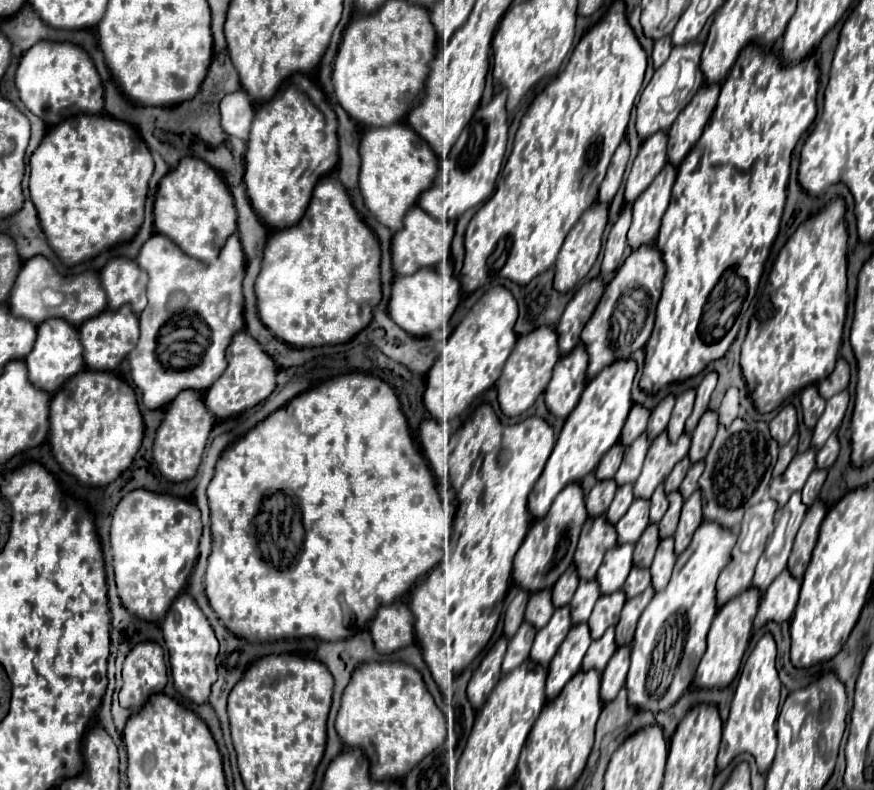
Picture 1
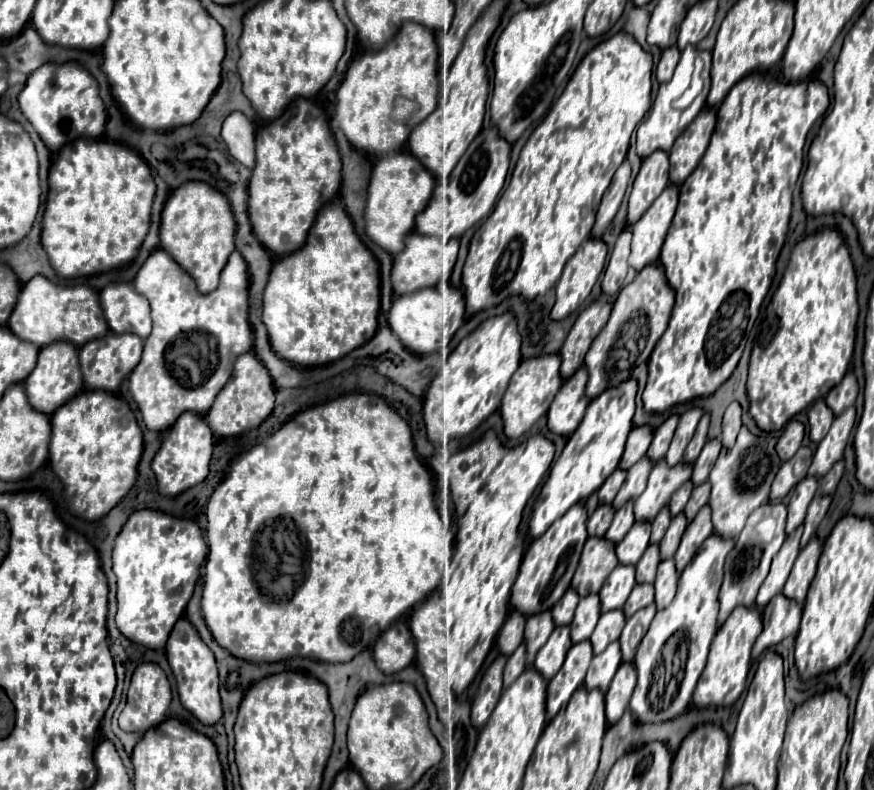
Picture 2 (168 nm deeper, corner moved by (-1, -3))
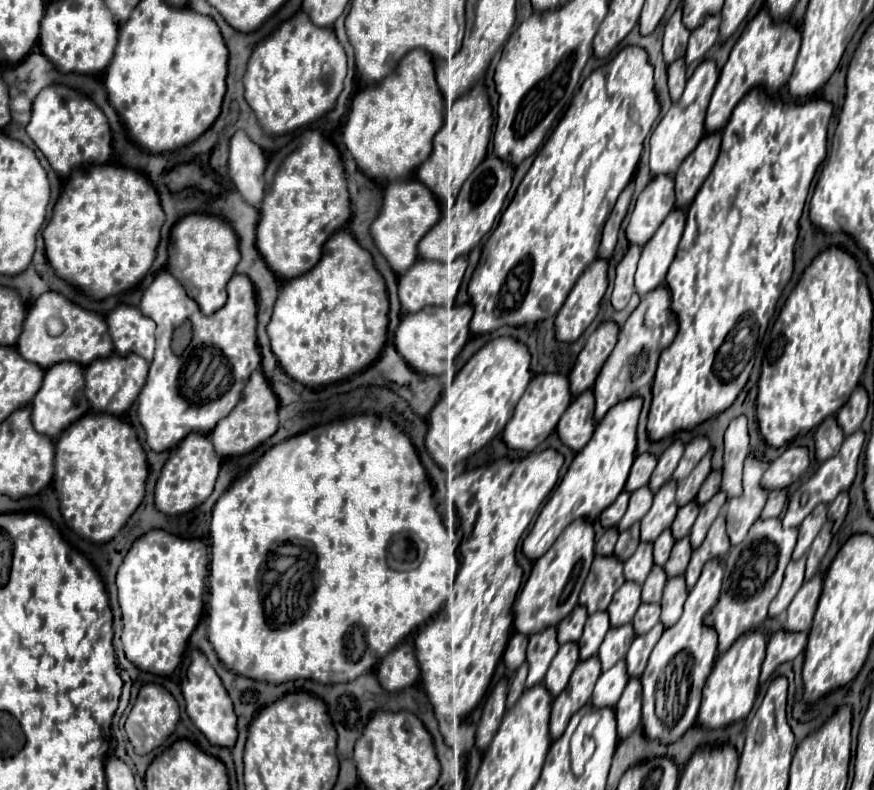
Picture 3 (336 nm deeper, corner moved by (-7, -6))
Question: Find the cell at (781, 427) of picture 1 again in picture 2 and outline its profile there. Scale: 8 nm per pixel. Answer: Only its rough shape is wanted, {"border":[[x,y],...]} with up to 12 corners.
{"border":[[790,421],[776,443],[782,463],[802,445],[804,427]]}

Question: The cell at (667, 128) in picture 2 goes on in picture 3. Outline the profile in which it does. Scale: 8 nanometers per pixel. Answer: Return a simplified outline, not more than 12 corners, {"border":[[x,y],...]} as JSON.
{"border":[[714,60],[688,78],[650,136],[652,174],[674,176],[704,136]]}

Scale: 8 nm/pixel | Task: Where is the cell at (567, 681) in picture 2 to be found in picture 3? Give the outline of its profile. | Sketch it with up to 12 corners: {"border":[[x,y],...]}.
{"border":[[596,656],[578,662],[568,688],[552,702],[550,736],[592,696],[602,674]]}

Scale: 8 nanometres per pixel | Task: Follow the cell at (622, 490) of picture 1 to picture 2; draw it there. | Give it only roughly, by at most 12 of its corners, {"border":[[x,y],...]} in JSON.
{"border":[[632,501],[616,511],[606,539],[622,541],[634,525]]}

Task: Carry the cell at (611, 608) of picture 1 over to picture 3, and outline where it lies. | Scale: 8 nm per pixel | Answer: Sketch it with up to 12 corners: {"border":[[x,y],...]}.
{"border":[[632,624],[610,628],[598,660],[602,670],[622,660],[634,640]]}

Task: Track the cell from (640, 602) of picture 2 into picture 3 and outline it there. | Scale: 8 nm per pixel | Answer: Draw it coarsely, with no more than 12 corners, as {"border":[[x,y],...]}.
{"border":[[642,604],[632,620],[646,634],[660,618],[660,604]]}

